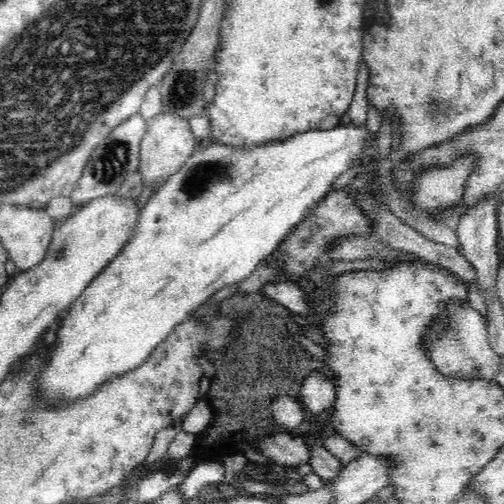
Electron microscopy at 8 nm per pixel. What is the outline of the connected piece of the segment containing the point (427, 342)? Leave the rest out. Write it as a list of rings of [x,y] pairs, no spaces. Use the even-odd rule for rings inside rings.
[[[448,299],[445,302],[445,317],[434,319],[422,346],[428,350],[430,363],[444,377],[456,377],[466,380],[493,380],[500,372],[502,358],[492,351],[487,332],[487,320],[470,303],[460,299]]]

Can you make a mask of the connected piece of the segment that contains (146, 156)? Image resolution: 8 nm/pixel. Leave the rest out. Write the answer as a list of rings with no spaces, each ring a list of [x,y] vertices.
[[[161,112],[152,120],[147,120],[146,132],[141,140],[138,171],[145,186],[155,186],[156,191],[169,176],[176,174],[182,165],[193,155],[196,139],[188,119],[178,115]]]

